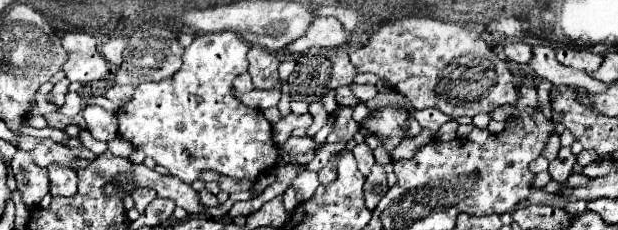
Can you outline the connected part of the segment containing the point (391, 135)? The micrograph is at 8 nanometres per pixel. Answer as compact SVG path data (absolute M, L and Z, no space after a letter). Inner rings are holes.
M377 107L371 117L361 121L361 127L369 131L365 135L365 143L369 149L377 149L379 145L391 151L403 140L406 121L409 114L405 109L395 107Z

